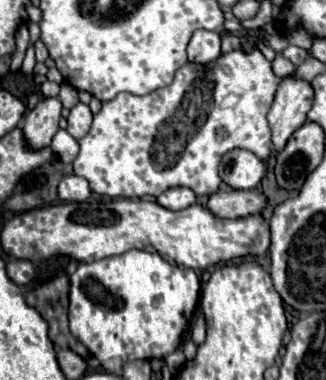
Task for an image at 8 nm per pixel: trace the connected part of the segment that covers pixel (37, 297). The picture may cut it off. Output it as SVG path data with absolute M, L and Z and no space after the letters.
M60 274L34 290L26 292L26 300L32 308L36 308L50 326L50 340L58 348L68 348L84 358L90 356L86 346L74 338L68 330L68 304L70 304L70 280L68 274Z

